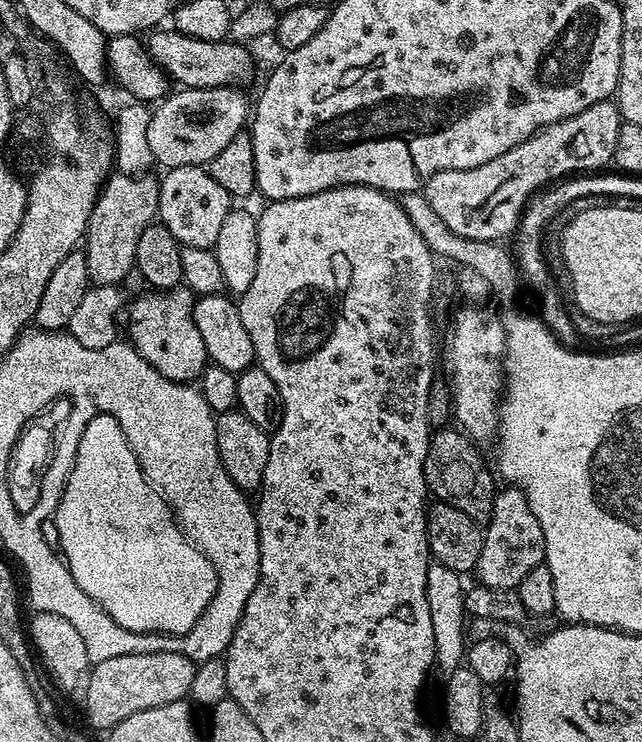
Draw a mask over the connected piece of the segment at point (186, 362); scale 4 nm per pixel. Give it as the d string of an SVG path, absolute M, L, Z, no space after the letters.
M181 286L171 290L152 290L147 294L149 296L138 297L129 308L127 305L126 320L128 316L129 336L127 339L132 347L138 350L138 354L142 354L142 358L146 358L146 362L150 362L150 366L154 366L154 370L158 370L158 374L181 382L199 381L209 359L206 354L206 342L202 342L202 334L198 334L198 326L194 322L193 293Z

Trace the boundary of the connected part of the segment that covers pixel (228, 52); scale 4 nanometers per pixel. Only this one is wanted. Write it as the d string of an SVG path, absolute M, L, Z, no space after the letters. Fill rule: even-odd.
M156 30L146 40L146 49L154 63L164 70L169 81L185 88L231 88L244 86L252 76L252 56L245 45L231 39L203 40L169 30Z

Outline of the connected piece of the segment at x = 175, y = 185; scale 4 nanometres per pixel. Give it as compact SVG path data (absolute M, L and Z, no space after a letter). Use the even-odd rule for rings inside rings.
M199 164L169 168L163 175L159 177L159 223L164 224L183 247L211 250L214 242L218 242L218 233L226 214L232 212L233 196L223 186L218 186L218 182L214 182L207 167Z

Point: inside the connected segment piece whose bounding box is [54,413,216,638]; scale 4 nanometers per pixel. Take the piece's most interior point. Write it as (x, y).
(121, 543)

